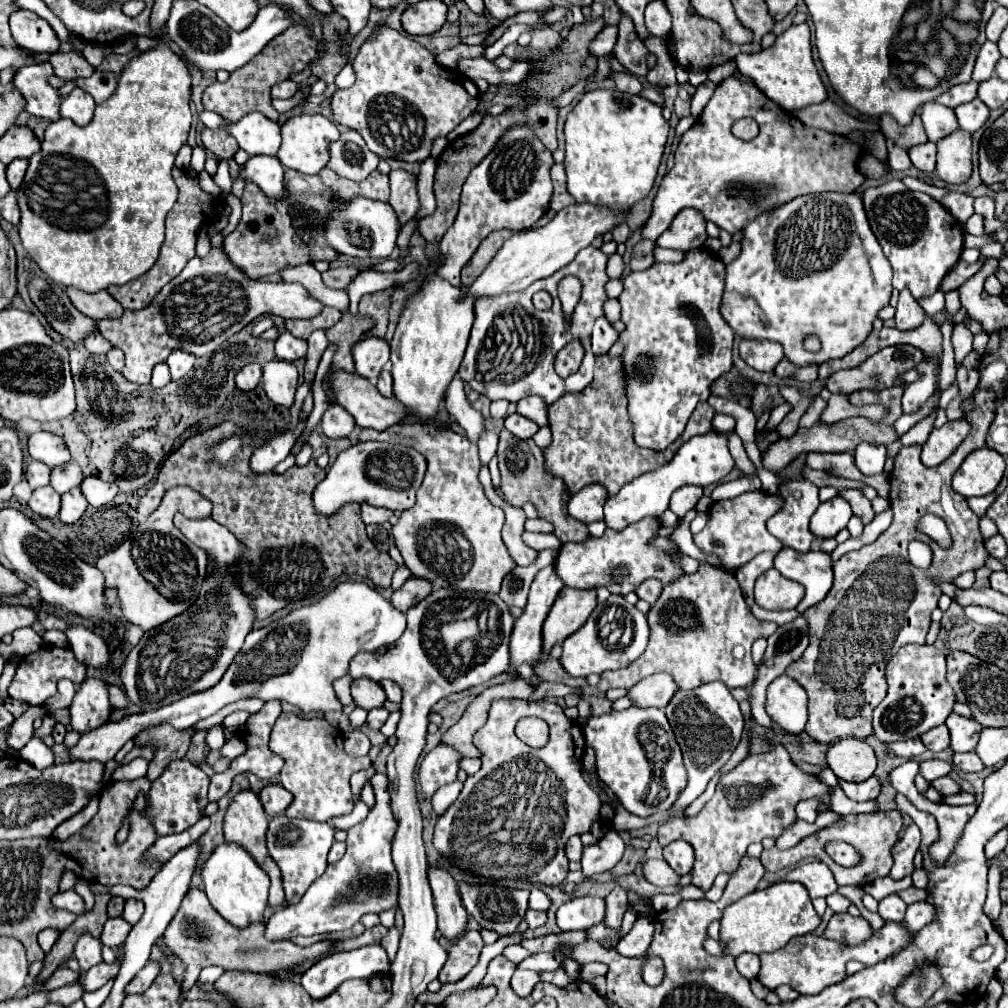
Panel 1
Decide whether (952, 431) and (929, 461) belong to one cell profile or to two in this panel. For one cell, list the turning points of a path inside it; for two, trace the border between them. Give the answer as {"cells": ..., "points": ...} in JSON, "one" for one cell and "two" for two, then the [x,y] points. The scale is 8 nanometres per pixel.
{"cells":"one","points":[[945,447]]}

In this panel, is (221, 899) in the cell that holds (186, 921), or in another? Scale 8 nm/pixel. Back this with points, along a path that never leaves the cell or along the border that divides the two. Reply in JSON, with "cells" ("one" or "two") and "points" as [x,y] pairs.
{"cells":"two","points":[[202,888],[208,896],[212,907],[234,927],[250,929],[253,924],[263,923]]}

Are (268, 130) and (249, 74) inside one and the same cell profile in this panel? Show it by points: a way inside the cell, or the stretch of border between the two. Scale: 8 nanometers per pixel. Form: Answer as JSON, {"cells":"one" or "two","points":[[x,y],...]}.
{"cells":"two","points":[[205,110],[220,114],[229,122],[239,121],[244,115],[254,111],[264,113],[266,117],[272,119]]}

